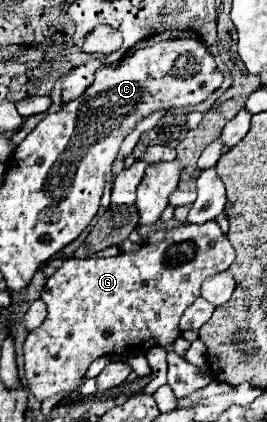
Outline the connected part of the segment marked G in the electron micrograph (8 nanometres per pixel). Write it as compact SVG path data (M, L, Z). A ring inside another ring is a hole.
M205 222L205 224L183 224L169 230L153 232L137 252L121 252L113 258L69 258L53 272L53 276L47 278L41 300L47 304L47 318L43 324L29 332L23 344L23 358L25 358L25 378L27 388L37 400L45 400L57 394L69 396L81 382L83 374L87 372L89 364L97 356L135 356L145 354L153 346L167 348L167 384L171 386L173 394L177 398L183 398L203 386L207 386L213 378L211 376L199 376L197 368L189 364L183 356L177 356L169 344L181 336L179 332L179 316L183 310L195 302L199 296L201 284L219 274L225 272L231 262L235 260L235 250L227 236L221 232L219 224Z

